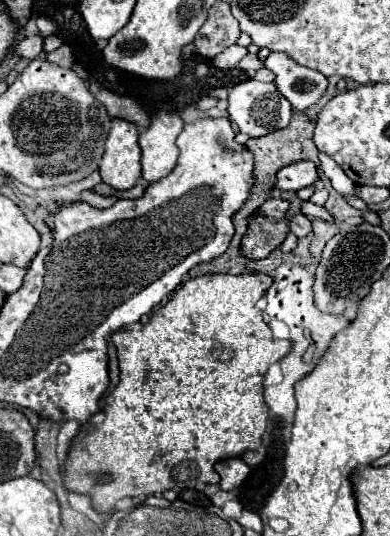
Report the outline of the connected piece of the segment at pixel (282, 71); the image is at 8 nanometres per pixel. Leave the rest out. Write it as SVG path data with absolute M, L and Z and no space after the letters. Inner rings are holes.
M271 53L265 59L265 67L273 71L275 87L297 111L317 103L327 89L327 77L323 73L303 67L283 53Z

